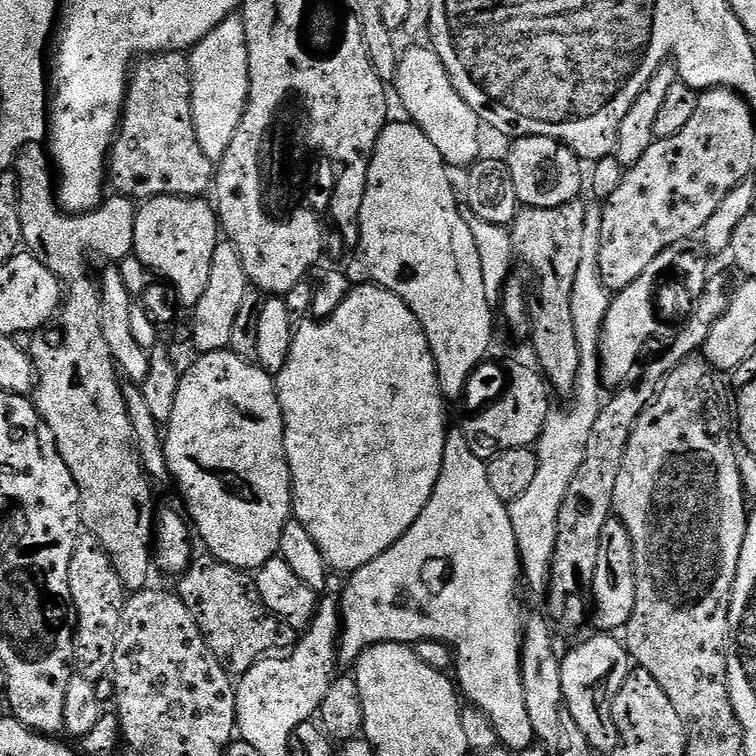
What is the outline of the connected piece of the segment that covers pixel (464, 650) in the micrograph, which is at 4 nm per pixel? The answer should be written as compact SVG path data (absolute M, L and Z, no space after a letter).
M449 431L444 461L434 494L422 514L390 550L378 554L374 562L362 566L347 577L342 600L342 635L338 656L348 666L375 644L415 646L425 640L446 644L454 653L454 673L463 699L471 707L481 708L500 736L500 744L513 753L533 747L536 735L526 710L524 689L524 634L526 611L520 601L522 569L520 551L514 538L508 504L490 490L485 457L470 450L463 431Z

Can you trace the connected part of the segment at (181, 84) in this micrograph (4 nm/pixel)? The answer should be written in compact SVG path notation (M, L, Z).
M162 52L159 54L149 55L141 59L135 65L134 71L130 76L128 85L128 97L124 99L124 115L120 122L120 130L116 134L116 140L112 144L110 153L110 184L112 184L117 193L127 196L136 202L152 200L156 196L195 196L197 198L205 195L204 191L211 189L214 184L214 162L206 158L202 146L198 142L198 134L194 118L192 117L192 66L189 57L182 52Z

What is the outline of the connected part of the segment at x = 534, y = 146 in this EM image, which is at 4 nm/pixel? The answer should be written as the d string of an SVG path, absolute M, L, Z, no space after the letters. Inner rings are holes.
M518 136L511 144L506 163L524 208L560 208L581 195L586 172L584 176L580 157L572 153L568 145L549 136Z

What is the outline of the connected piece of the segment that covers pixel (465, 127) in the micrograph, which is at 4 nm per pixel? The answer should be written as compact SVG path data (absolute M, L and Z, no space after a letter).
M431 47L412 48L401 58L396 68L396 92L400 95L401 106L408 111L407 119L418 125L430 142L434 142L445 164L464 170L481 159L481 118L470 110L470 106L466 106L446 66L442 66L440 55Z

